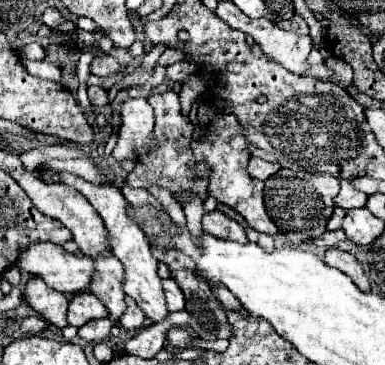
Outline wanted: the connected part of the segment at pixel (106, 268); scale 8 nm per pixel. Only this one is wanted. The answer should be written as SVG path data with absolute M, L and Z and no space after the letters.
M92 256L96 262L96 272L92 276L92 288L90 292L100 298L100 302L108 308L110 318L118 322L118 318L124 314L124 298L126 294L122 292L122 278L124 278L124 268L120 260L114 256Z

